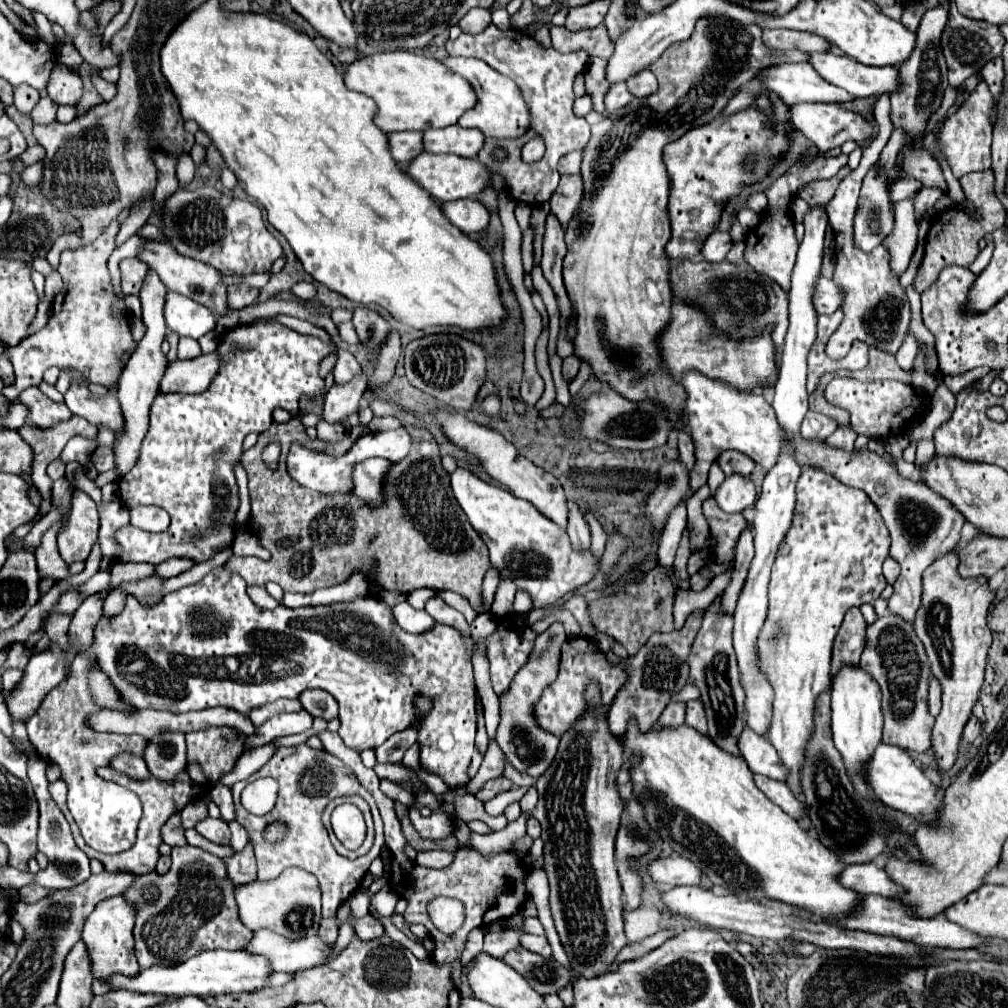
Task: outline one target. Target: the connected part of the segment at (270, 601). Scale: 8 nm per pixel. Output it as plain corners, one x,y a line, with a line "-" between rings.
250,585
250,587
248,587
248,595
250,595
250,599
252,599
260,609
276,609
276,607
280,605
264,587

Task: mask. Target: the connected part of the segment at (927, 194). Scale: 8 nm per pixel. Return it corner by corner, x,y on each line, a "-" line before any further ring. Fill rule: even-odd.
924,187
916,197
914,197
914,215
916,215
916,223
920,223
920,219
924,217
924,213
928,209
934,207
934,203
942,197
944,193
940,189
930,189
930,187

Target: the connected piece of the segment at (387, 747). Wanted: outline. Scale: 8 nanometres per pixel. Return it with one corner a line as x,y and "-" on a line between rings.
406,729
402,733
392,735
386,743
376,747
376,761
378,763
400,763
404,751
416,743
416,729

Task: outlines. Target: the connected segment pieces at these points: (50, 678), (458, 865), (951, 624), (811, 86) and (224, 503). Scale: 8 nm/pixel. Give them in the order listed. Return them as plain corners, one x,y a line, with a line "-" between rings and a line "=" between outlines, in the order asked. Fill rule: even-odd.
52,645
50,651
38,653
30,657
30,663
24,669
24,677
12,693
6,695
4,703
8,707
10,717
16,721
26,721
32,717
44,697
60,683
64,681
64,663
66,659
76,657
76,651
70,647
68,653
62,653
56,645
=
324,731
324,749
334,756
336,756
344,765
348,765
356,779
362,783
364,789
368,789
372,793
372,797
376,799
376,805
380,809
380,815
384,819
384,835
386,835
386,847
390,849
392,853
392,863
390,863
390,879
388,879
388,885
392,887
392,891
406,899
408,901
408,907
404,911
404,919
408,923
422,923
430,937
434,939
434,953
432,953
432,959
436,963
452,963
454,967
454,983
456,987
460,987
460,963
458,963
458,955
464,947
464,939
468,935
468,931
472,931
474,927
482,927
484,925
484,917
486,913
492,909
492,907
500,907
504,903
504,907
508,905
506,911
502,913
496,913
496,921
498,919
510,919
512,915
516,915
514,909
520,909
522,903
526,901
528,897
528,891
526,891
526,877
528,877
528,869
526,865
516,859
510,851
506,853
496,853
496,855
482,855
478,853
476,849
458,849
456,851
456,859
448,865
448,867
442,867
441,869
430,869
426,867
420,867
416,865
414,861
410,861
404,853
404,845
406,845
406,839
402,835
402,827
400,827
400,821
396,817
396,811
394,811
394,801
390,797
386,797
380,789
378,789
378,775
372,771
372,769
366,769
360,761
360,755
348,747
344,747
344,741
340,739
338,733
328,733
-
518,889
518,891
516,891
-
432,897
450,897
450,899
458,899
464,903
464,913
466,913
466,919
464,919
464,925
452,935
444,935
440,933
434,923
430,921
428,917
428,911
426,911
426,905
-
516,905
516,907
514,907
=
952,552
926,567
922,573
922,605
916,613
914,623
916,635
926,647
932,673
936,675
936,679
940,679
944,687
942,711
936,717
936,725
932,731
932,747
936,751
940,771
950,769
956,761
962,729
972,715
972,707
978,699
978,691
984,681
986,653
992,645
986,617
996,593
988,587
988,579
962,579
958,575
958,563
957,554
=
784,63
782,67
770,67
768,71
762,71
758,79
768,91
774,91
788,105
804,101
846,103
854,99
848,91
822,79
808,63
=
258,323
258,325
238,325
234,327
232,331
228,331
224,335
224,339
220,341
218,345
218,353
222,355
222,367
220,367
220,373
214,377
214,381
210,383
210,389
206,389
204,393
198,393
198,395
184,395
184,393
170,393
170,395
164,395
164,393
158,393
154,403
152,403
152,409
150,409
150,429
148,429
148,435
144,439
144,447
142,447
142,455
136,463
136,467
120,481
120,499
122,503
126,503
128,507
134,507
134,505
158,505
158,507
164,507
164,511
168,511
170,515
170,527
164,531
164,533
149,533
142,531
132,525
121,528
115,534
116,541
122,547
122,553
119,556
114,555
114,561
122,562
139,562
148,561
148,563
158,564
163,561
168,561
170,557
182,557
182,559
192,559
194,563
204,563
208,559
212,559
216,553
220,553
222,549
226,547
232,547
234,543
234,521
236,521
236,511
238,511
238,505
240,505
240,499
238,499
238,485
236,485
236,479
234,479
234,471
232,471
232,465
234,461
240,461
242,457
242,441
248,433
256,431
266,431
270,425
272,425
272,411
276,407
282,407
286,409
290,415
298,413
300,411
300,397
308,397
310,401
312,399
318,399
326,393
324,389
324,379
318,375
318,367
320,367
320,361
328,355
334,353
334,347
330,343
324,343
320,341
318,337
312,337
312,335
302,335
298,331
292,331
280,323
-
216,451
222,451
222,457
220,459
214,459
214,453

